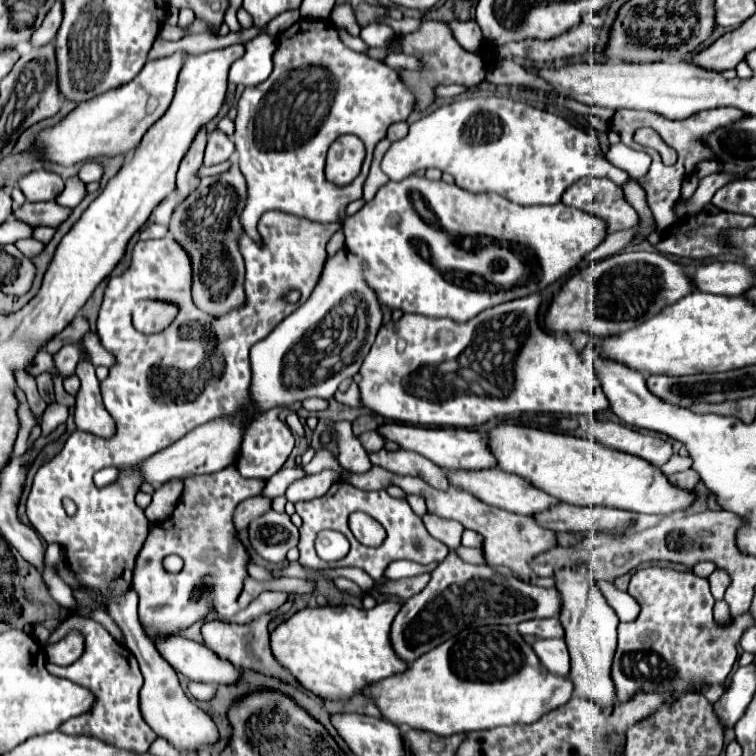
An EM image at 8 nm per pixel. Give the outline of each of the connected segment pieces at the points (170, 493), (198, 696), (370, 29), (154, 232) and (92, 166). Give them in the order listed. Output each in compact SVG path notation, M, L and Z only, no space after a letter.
M178 479L168 481L166 485L162 485L158 491L154 491L152 495L152 503L146 507L146 517L152 525L162 523L164 519L168 519L178 503L182 495L182 483Z
M190 681L190 683L188 683L188 693L190 693L196 701L208 701L210 697L214 697L214 687L212 687L210 683Z
M368 23L366 27L362 27L360 37L370 45L370 47L390 47L390 43L394 41L396 33L392 31L390 25L384 23Z
M152 223L140 229L140 239L160 239L168 233L168 227L160 225L160 223Z
M84 163L82 169L80 169L80 173L78 173L78 177L80 177L80 181L84 181L84 183L100 181L100 177L102 177L102 167L100 167L98 163Z

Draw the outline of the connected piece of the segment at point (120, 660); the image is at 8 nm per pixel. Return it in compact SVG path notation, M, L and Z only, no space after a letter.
M70 615L68 619L64 619L64 623L56 631L52 631L48 643L62 641L62 637L66 637L66 633L70 633L70 631L76 631L84 637L82 657L66 667L60 667L54 663L48 663L46 667L56 677L64 677L82 687L92 689L92 693L96 695L96 703L90 709L90 713L84 713L80 717L74 717L72 721L66 721L64 725L60 725L60 731L70 733L70 735L96 735L100 739L104 737L104 741L110 741L118 747L136 749L138 753L146 753L148 747L152 745L152 741L156 739L156 733L152 733L152 729L148 727L148 723L144 721L144 717L140 713L138 691L142 687L142 673L138 669L136 657L132 657L132 653L128 653L128 649L124 645L120 645L106 631L104 625L100 625L98 621L94 621L90 617L80 617L80 615Z

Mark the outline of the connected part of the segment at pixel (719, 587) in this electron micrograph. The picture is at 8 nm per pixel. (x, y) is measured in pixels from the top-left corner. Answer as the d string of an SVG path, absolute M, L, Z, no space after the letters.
M716 569L716 571L708 577L708 581L710 581L710 587L712 587L714 599L716 599L716 601L724 599L724 591L726 591L726 587L728 587L728 575L726 575L724 571Z

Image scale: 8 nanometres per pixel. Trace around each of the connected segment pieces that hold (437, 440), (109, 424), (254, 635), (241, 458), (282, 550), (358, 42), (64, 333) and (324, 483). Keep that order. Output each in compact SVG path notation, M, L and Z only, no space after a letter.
M388 423L378 429L388 441L396 441L402 449L416 451L428 457L432 463L446 471L482 471L498 467L498 461L488 445L488 435L472 431L472 429L428 429L428 427L412 427L400 423Z
M82 361L76 367L76 375L82 383L78 395L76 395L76 413L74 421L80 431L88 431L96 437L108 439L114 437L116 423L112 421L110 413L106 411L100 395L100 381L96 379L94 365Z
M266 615L258 621L252 621L250 625L230 625L230 623L222 623L222 621L204 621L202 623L204 645L208 649L212 649L218 657L232 661L232 665L236 665L236 667L250 667L250 669L258 669L258 671L268 673L268 675L292 679L292 675L286 669L282 669L278 665L278 661L272 657L270 643L268 643L268 639L270 639L268 621L270 619L272 619L272 615Z
M292 403L292 405L286 405L286 407L280 407L280 409L270 409L266 413L244 413L246 415L246 421L244 421L244 437L242 437L242 443L240 443L240 451L238 451L238 457L236 457L236 469L242 477L248 477L248 479L270 479L288 459L290 451L294 449L294 437L290 433L290 429L286 427L286 423L280 421L280 413L284 409L300 409L302 403Z
M266 511L248 525L248 541L256 555L270 563L286 561L288 549L298 543L298 529L286 513Z
M338 29L338 31L340 31L340 35L344 37L342 41L344 41L348 47L352 47L354 51L358 51L358 53L366 53L366 51L370 49L370 47L368 47L360 37L352 37L352 35L348 35L348 33L346 33L346 31L342 31L342 29Z
M76 317L70 325L66 325L60 333L56 333L52 339L44 346L44 350L54 355L64 345L68 343L78 343L82 335L88 331L88 321L84 317Z
M326 469L322 473L310 475L310 477L302 477L298 481L294 481L288 489L286 489L286 499L296 503L296 501L306 501L306 499L316 499L320 495L324 495L332 483L336 483L340 479L340 473Z

